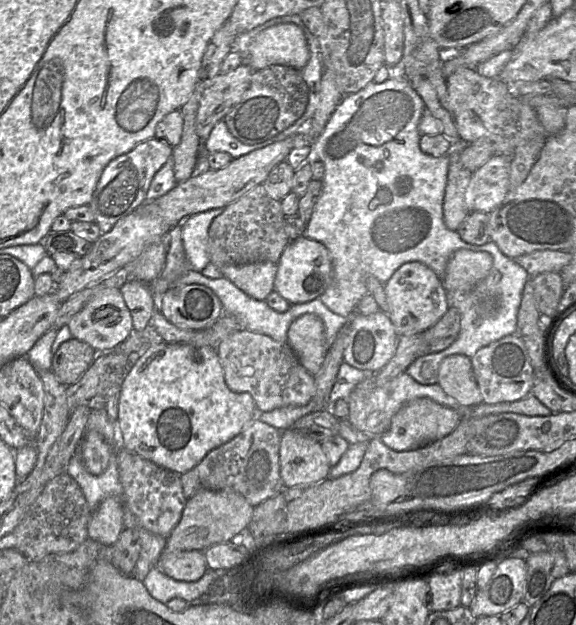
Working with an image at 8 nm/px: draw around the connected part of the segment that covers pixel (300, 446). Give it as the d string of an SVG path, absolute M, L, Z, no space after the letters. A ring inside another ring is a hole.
M292 428L281 431L279 460L283 488L319 483L331 469L320 442Z

